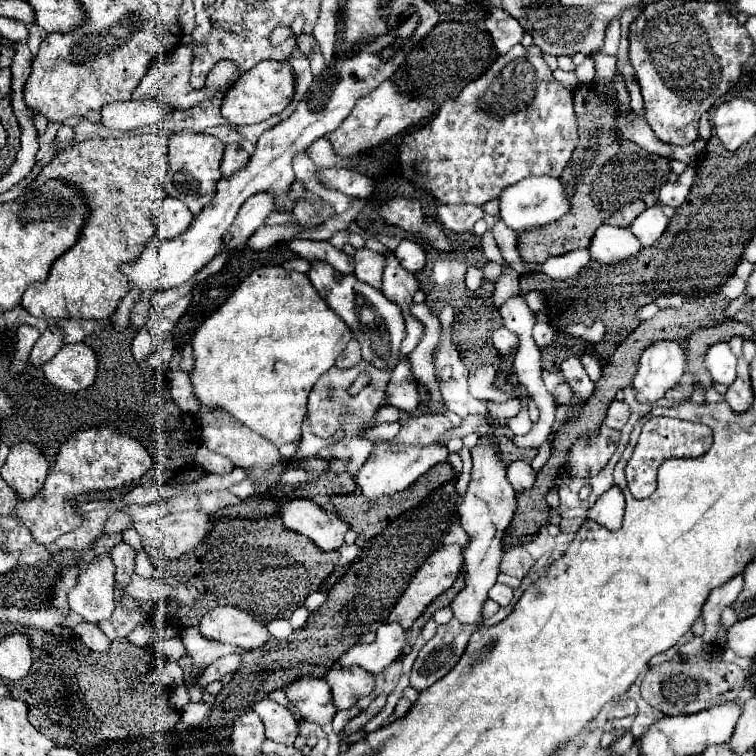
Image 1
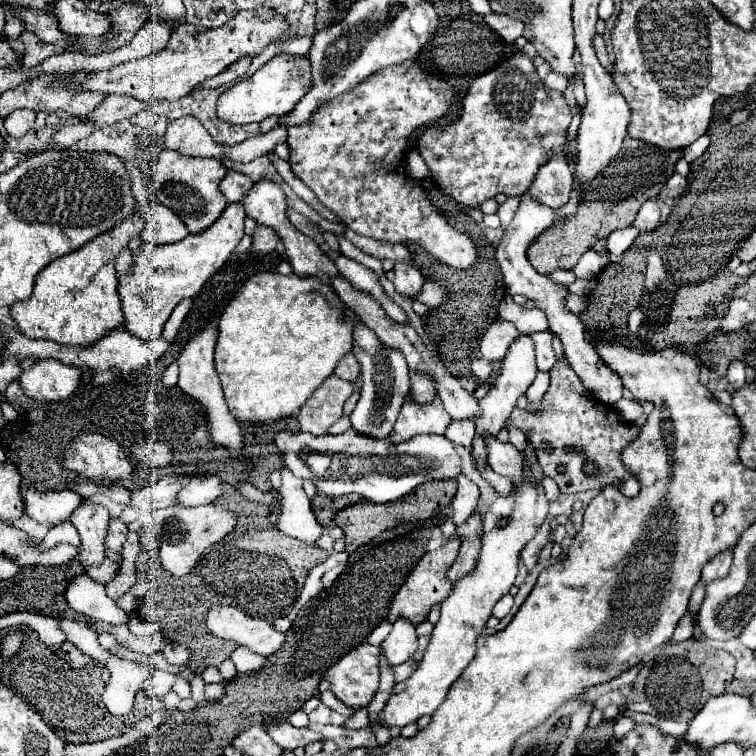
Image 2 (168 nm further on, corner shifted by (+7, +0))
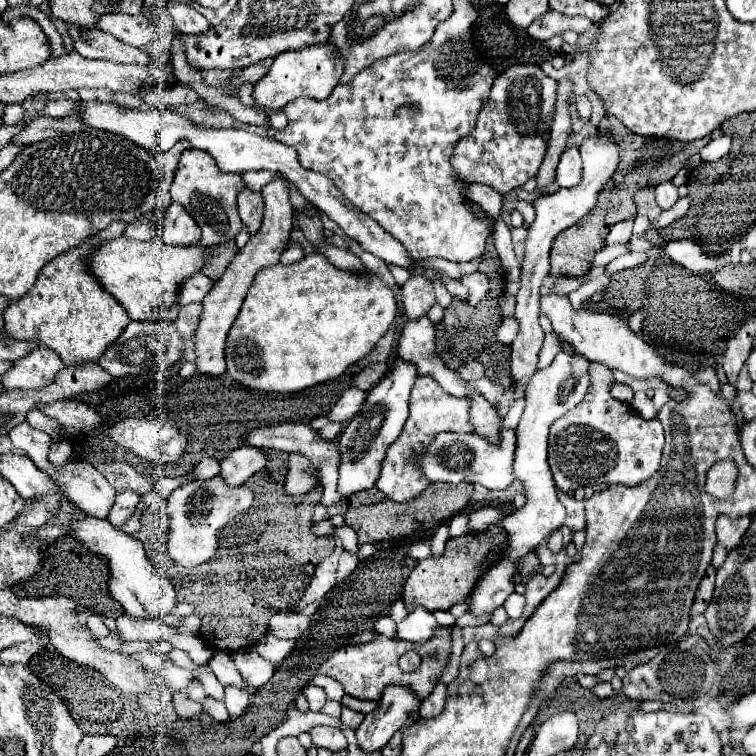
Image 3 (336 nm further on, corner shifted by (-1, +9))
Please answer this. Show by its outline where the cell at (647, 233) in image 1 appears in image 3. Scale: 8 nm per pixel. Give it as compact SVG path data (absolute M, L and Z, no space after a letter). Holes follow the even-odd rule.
M662 182L656 186L656 202L662 210L668 210L678 200L678 188L672 182Z

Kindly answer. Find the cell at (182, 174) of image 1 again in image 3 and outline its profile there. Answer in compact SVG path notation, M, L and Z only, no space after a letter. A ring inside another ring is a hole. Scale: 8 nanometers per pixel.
M186 150L180 158L172 182L172 200L182 204L202 228L200 246L214 246L236 238L238 232L242 230L242 220L238 216L238 204L236 204L236 196L242 190L244 190L244 182L240 174L222 172L216 166L216 162L212 162L212 156L204 154L202 150Z

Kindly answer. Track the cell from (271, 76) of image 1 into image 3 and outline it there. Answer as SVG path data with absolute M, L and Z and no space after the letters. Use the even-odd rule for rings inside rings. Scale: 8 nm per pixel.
M310 46L308 50L294 50L290 54L280 54L280 58L274 58L274 64L270 72L254 86L254 100L270 110L282 110L288 102L306 96L316 100L326 100L332 90L338 86L340 76L344 72L344 58L338 54L338 70L336 70L336 46Z

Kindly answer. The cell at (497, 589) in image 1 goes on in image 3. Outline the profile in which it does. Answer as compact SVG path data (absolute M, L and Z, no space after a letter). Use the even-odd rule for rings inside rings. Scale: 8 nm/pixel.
M514 592L514 594L510 594L508 600L504 602L504 608L506 608L506 612L508 612L510 618L520 618L522 612L524 612L524 604L526 604L526 598Z

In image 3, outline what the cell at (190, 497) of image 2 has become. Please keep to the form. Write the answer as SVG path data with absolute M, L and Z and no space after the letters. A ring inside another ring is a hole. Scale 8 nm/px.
M240 446L238 450L232 450L222 460L220 476L232 484L244 484L252 474L262 472L266 468L266 464L268 464L268 452L266 450Z

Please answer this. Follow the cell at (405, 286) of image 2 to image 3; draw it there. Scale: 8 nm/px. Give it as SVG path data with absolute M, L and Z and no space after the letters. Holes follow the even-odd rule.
M412 274L410 280L402 286L402 304L410 320L418 320L426 316L428 310L436 304L432 282L420 278L418 274Z

